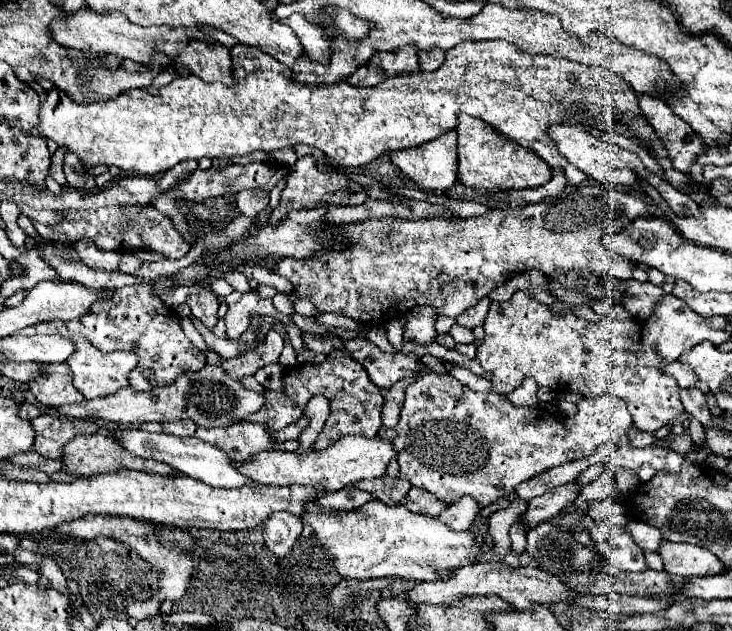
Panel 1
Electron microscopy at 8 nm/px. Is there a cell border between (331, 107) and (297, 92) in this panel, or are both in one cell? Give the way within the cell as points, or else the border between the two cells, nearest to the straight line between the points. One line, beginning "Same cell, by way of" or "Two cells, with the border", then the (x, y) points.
Same cell, by way of (314, 116)

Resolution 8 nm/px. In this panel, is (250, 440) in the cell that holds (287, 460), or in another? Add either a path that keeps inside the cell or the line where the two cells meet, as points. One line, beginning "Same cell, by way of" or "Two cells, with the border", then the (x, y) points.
Two cells, with the border (236, 463), (250, 462), (250, 459), (253, 459), (254, 455), (261, 454), (262, 451), (273, 450)

